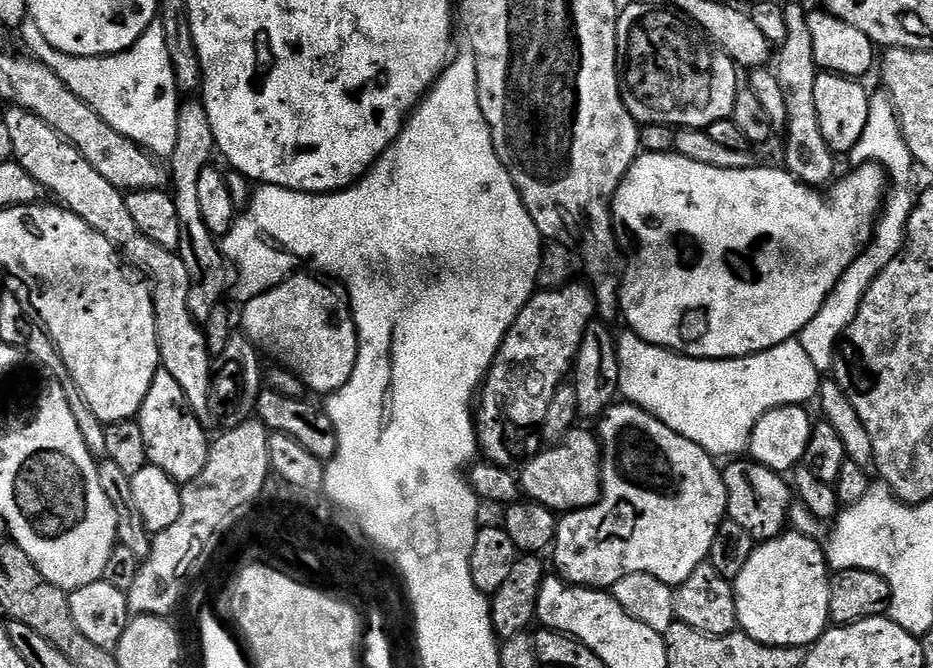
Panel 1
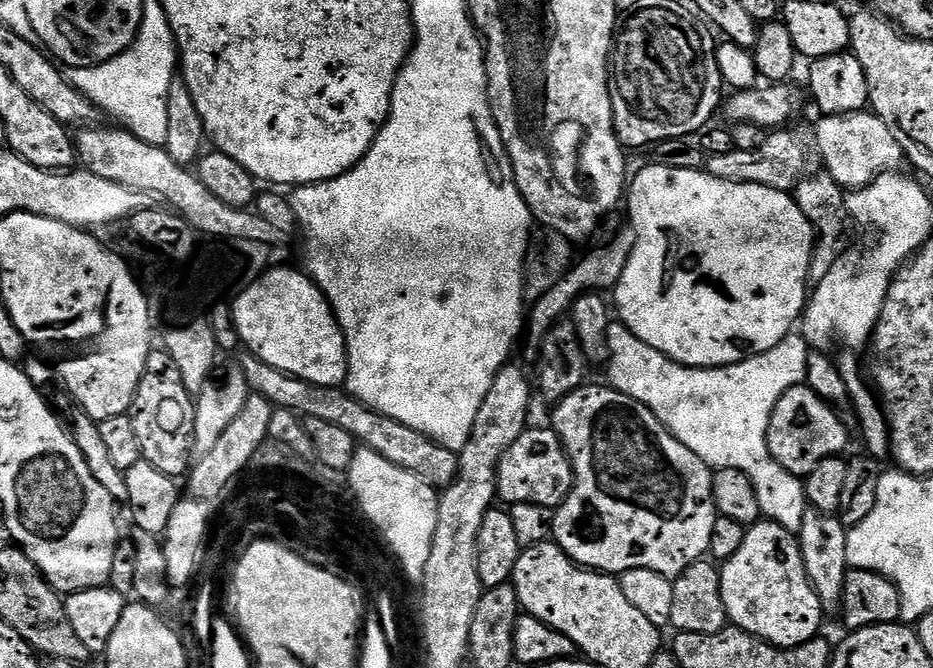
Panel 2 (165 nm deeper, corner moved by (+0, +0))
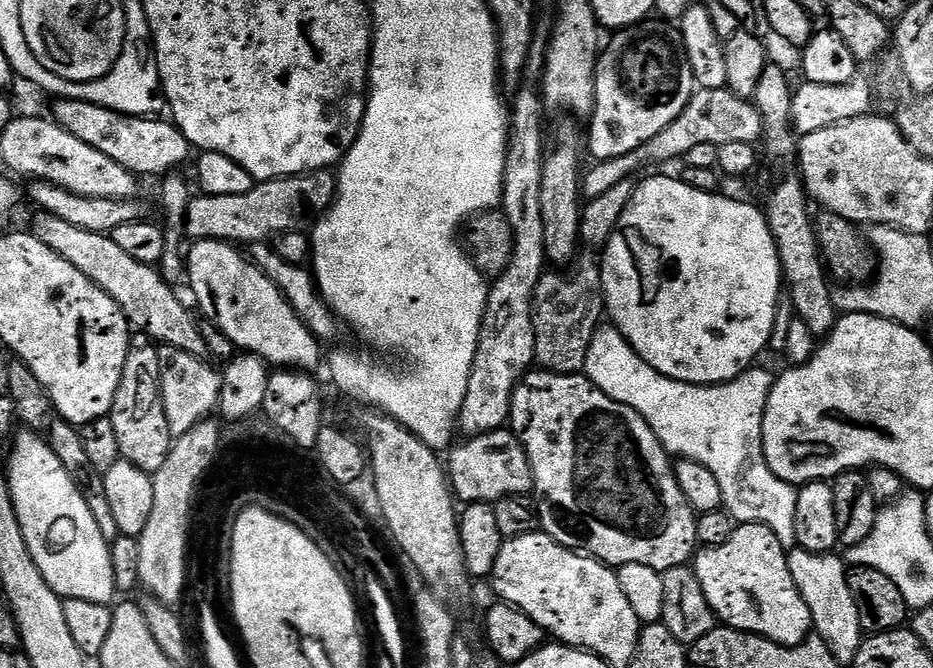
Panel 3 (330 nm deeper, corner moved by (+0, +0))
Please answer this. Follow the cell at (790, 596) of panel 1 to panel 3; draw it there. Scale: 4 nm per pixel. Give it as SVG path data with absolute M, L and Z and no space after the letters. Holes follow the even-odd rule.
M740 524L736 533L722 546L701 547L695 553L694 567L698 582L702 582L702 594L706 594L706 602L710 602L715 610L717 621L723 622L727 627L764 636L775 644L781 644L783 648L796 648L813 631L810 610L798 586L794 586L794 578L790 574L786 545L778 542L774 530L766 525Z

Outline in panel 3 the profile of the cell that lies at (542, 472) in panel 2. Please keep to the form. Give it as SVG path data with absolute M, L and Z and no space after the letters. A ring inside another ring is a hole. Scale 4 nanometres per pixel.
M484 432L465 441L449 454L448 460L446 456L446 475L457 501L465 505L495 502L507 496L527 496L533 491L528 451L515 432Z

